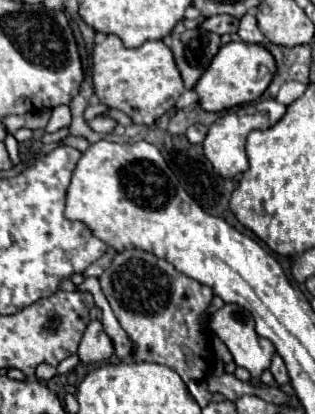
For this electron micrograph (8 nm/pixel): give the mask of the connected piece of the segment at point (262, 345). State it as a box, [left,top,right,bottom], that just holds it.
[208,304,276,378]

